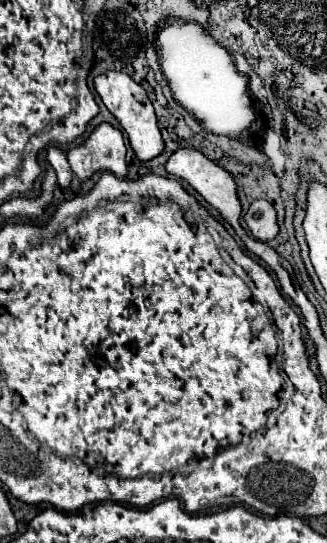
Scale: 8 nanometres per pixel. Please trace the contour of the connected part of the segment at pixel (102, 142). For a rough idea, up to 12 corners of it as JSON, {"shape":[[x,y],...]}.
{"shape":[[98,124],[68,162],[80,180],[100,170],[124,178],[122,130]]}

